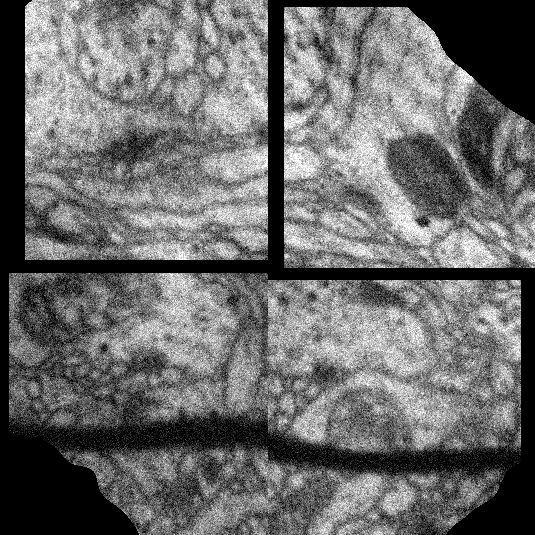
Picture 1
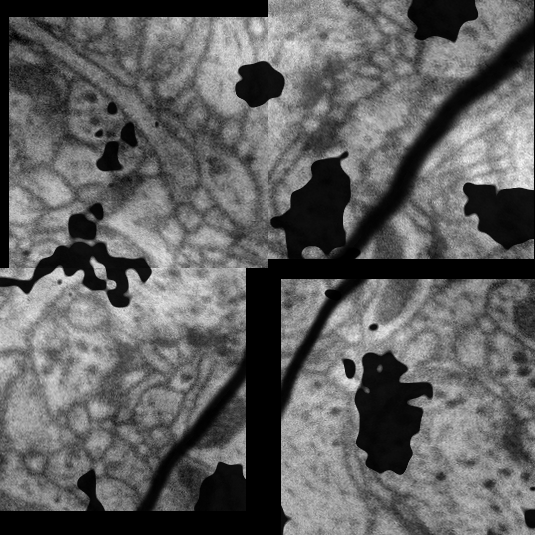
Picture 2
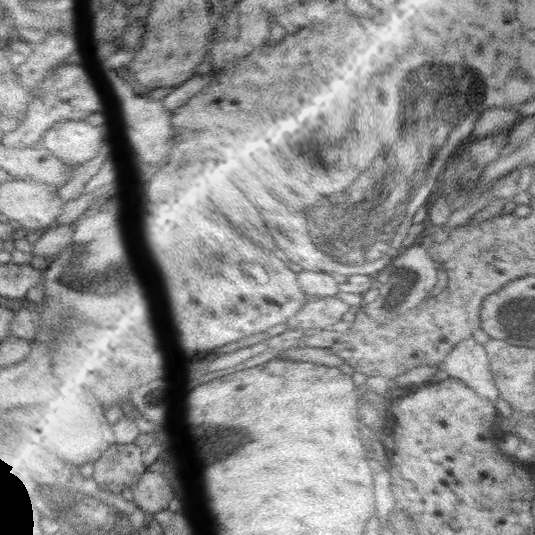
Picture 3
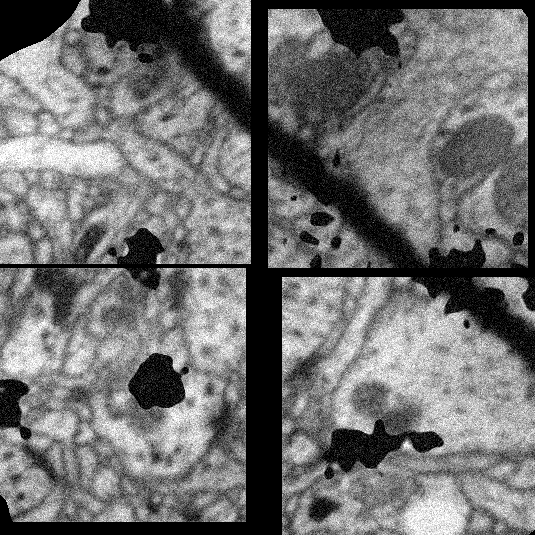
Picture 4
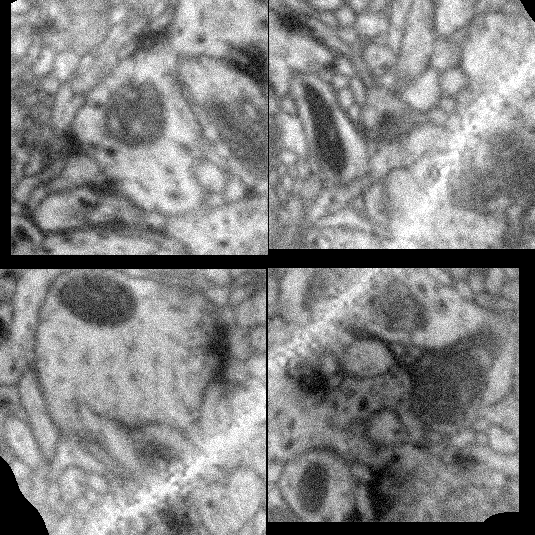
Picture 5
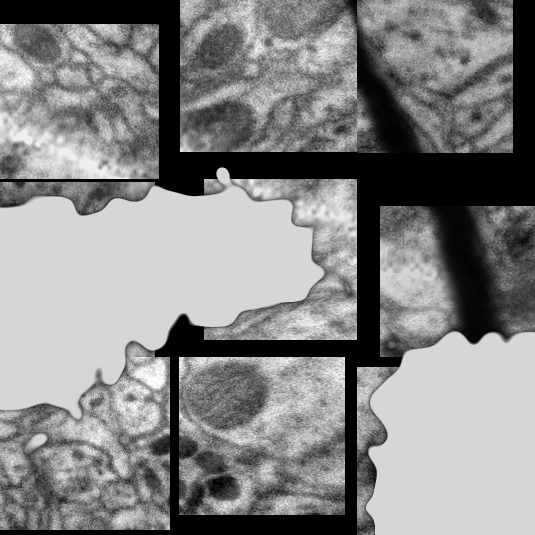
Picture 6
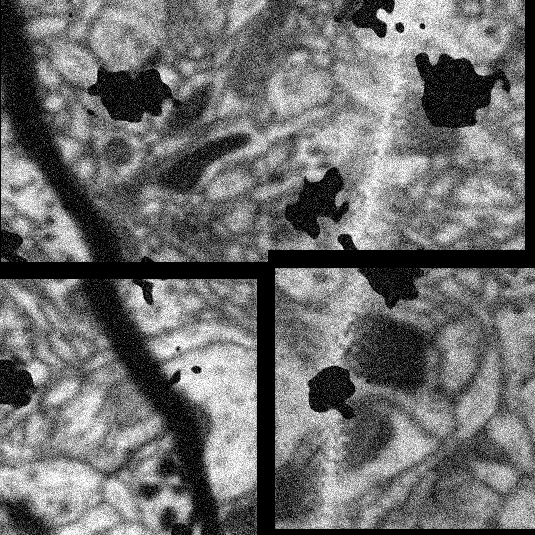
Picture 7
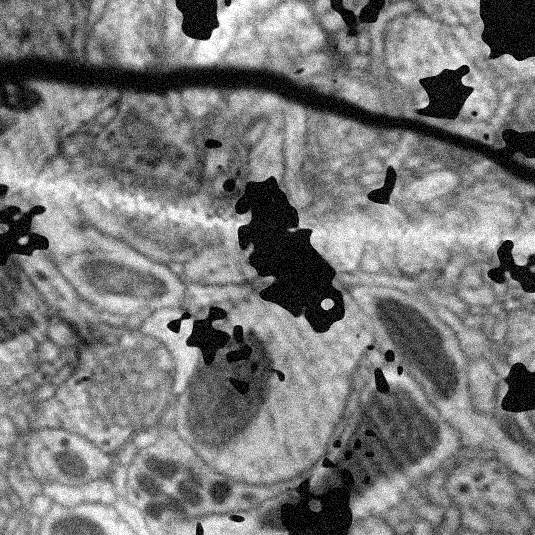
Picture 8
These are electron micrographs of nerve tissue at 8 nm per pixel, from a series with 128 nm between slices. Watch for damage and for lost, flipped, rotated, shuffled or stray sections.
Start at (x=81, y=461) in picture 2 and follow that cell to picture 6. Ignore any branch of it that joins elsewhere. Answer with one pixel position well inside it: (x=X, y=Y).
(x=79, y=473)

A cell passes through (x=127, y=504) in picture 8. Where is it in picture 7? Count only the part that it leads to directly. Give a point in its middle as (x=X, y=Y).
(x=116, y=493)

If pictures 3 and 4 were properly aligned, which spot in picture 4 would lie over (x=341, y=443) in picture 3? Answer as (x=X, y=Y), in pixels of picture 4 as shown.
(x=507, y=360)

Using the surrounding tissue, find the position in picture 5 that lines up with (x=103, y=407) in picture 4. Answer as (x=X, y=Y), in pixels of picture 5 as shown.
(x=139, y=73)

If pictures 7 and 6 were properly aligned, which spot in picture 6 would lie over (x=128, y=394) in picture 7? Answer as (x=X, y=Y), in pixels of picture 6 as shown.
(x=117, y=392)

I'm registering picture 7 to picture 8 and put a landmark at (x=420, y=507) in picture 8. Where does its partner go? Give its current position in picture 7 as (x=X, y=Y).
(x=363, y=505)

